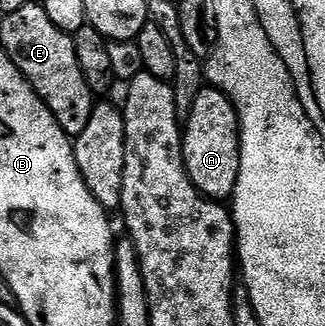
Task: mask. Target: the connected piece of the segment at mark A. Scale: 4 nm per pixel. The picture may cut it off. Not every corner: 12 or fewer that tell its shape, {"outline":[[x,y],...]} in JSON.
{"outline":[[203,88],[184,121],[182,155],[198,193],[233,199],[238,113]]}

